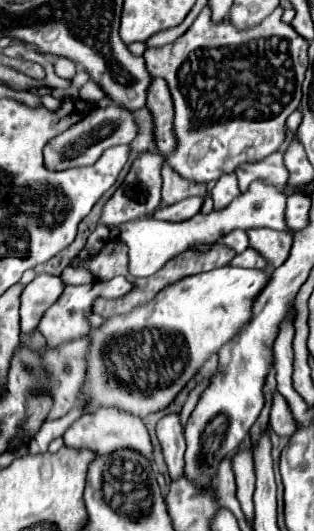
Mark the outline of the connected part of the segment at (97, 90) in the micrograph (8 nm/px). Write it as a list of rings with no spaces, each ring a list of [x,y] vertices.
[[[89,80],[89,82],[79,90],[79,96],[81,96],[83,100],[97,102],[97,100],[105,98],[105,92],[103,92],[103,88],[101,88],[97,82],[91,82],[91,80]]]

